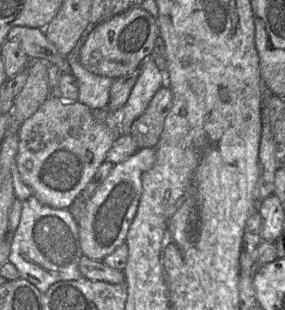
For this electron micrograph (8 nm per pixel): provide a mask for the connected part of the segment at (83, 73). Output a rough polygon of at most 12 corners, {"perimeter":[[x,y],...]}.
{"perimeter":[[89,26],[66,56],[77,81],[78,101],[91,110],[107,108],[114,80],[93,74],[79,61]]}

